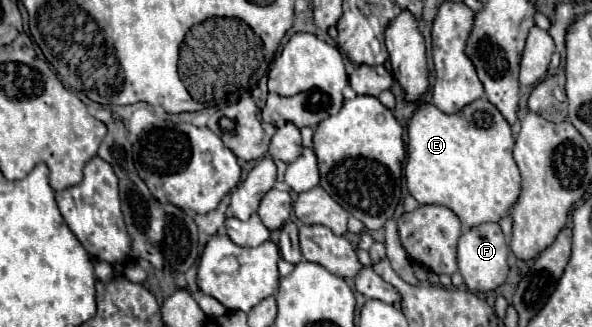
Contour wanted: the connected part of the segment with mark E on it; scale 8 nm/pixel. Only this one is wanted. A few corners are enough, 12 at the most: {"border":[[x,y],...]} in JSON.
{"border":[[487,98],[407,122],[407,190],[473,228],[519,198]]}

